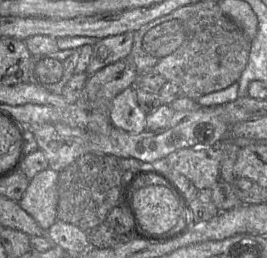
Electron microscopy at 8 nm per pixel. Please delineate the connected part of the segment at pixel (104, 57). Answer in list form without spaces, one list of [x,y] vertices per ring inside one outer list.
[[[134,32],[105,37],[93,45],[92,60],[86,73],[92,75],[107,65],[127,59],[133,47]]]

